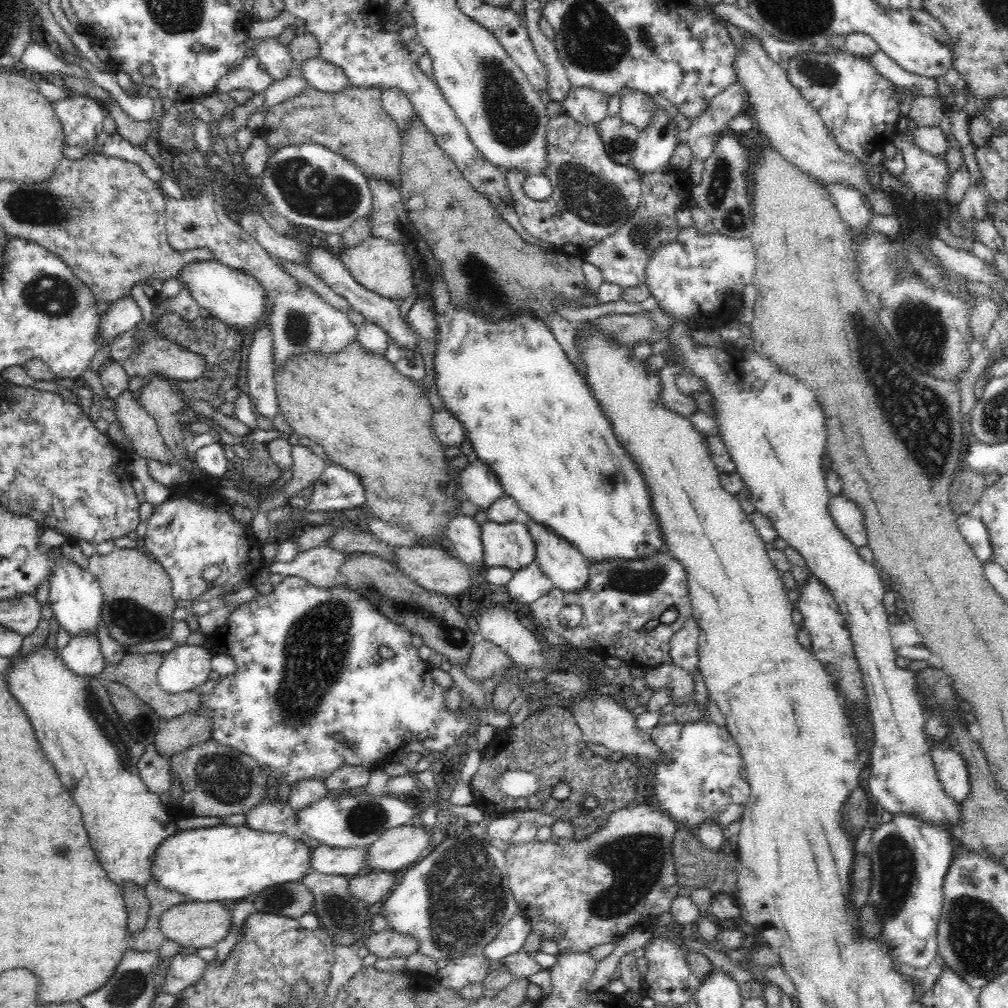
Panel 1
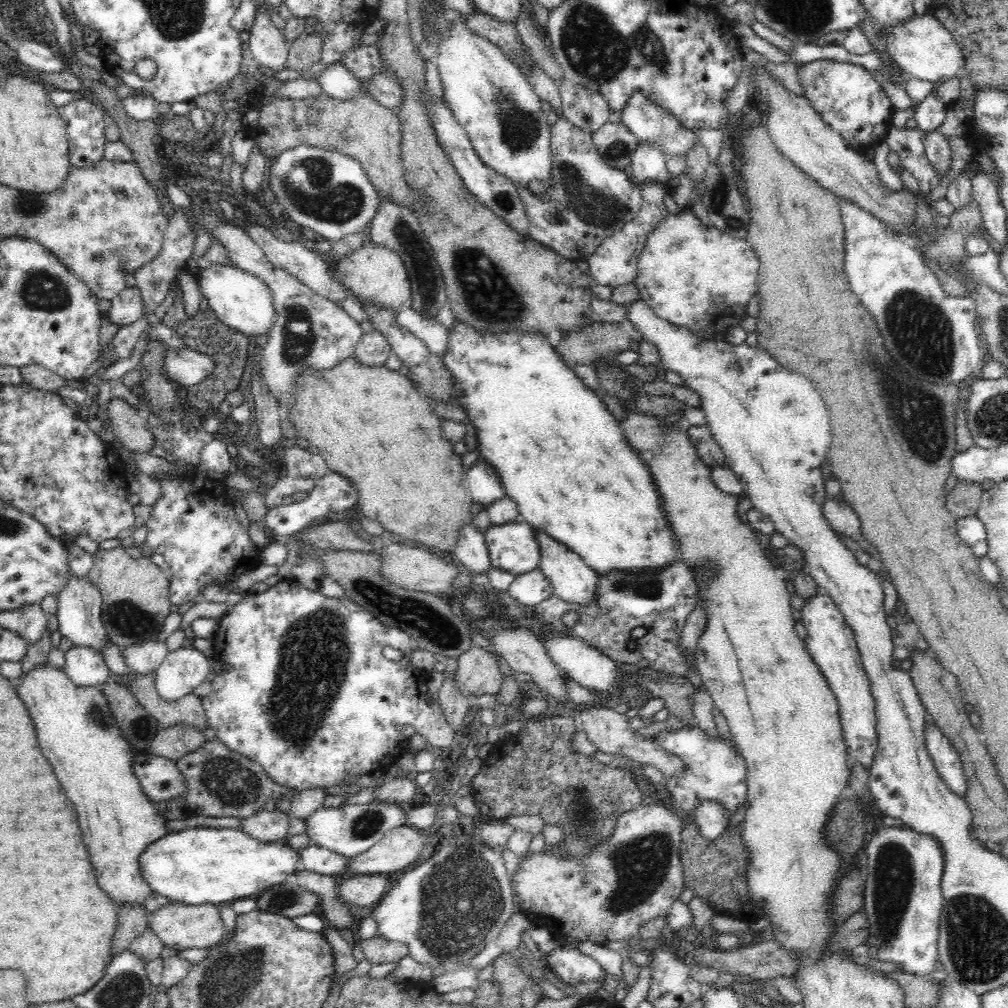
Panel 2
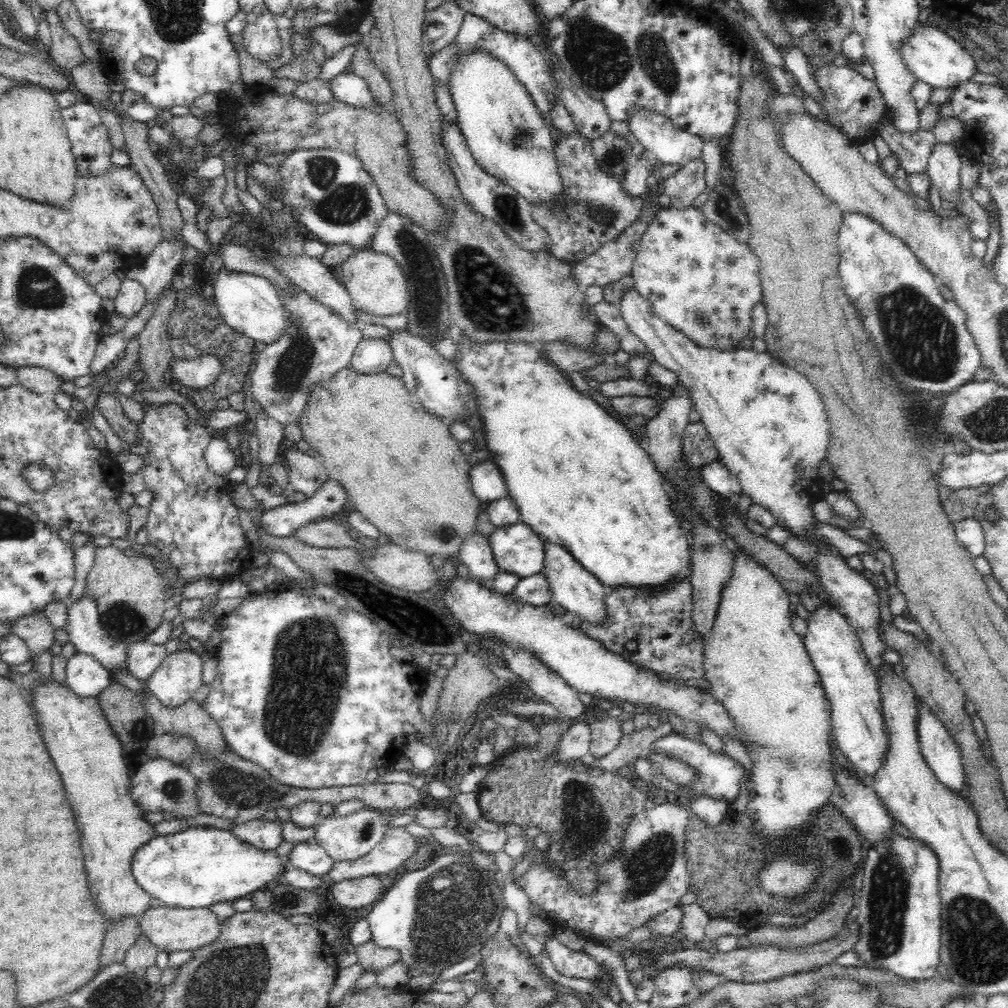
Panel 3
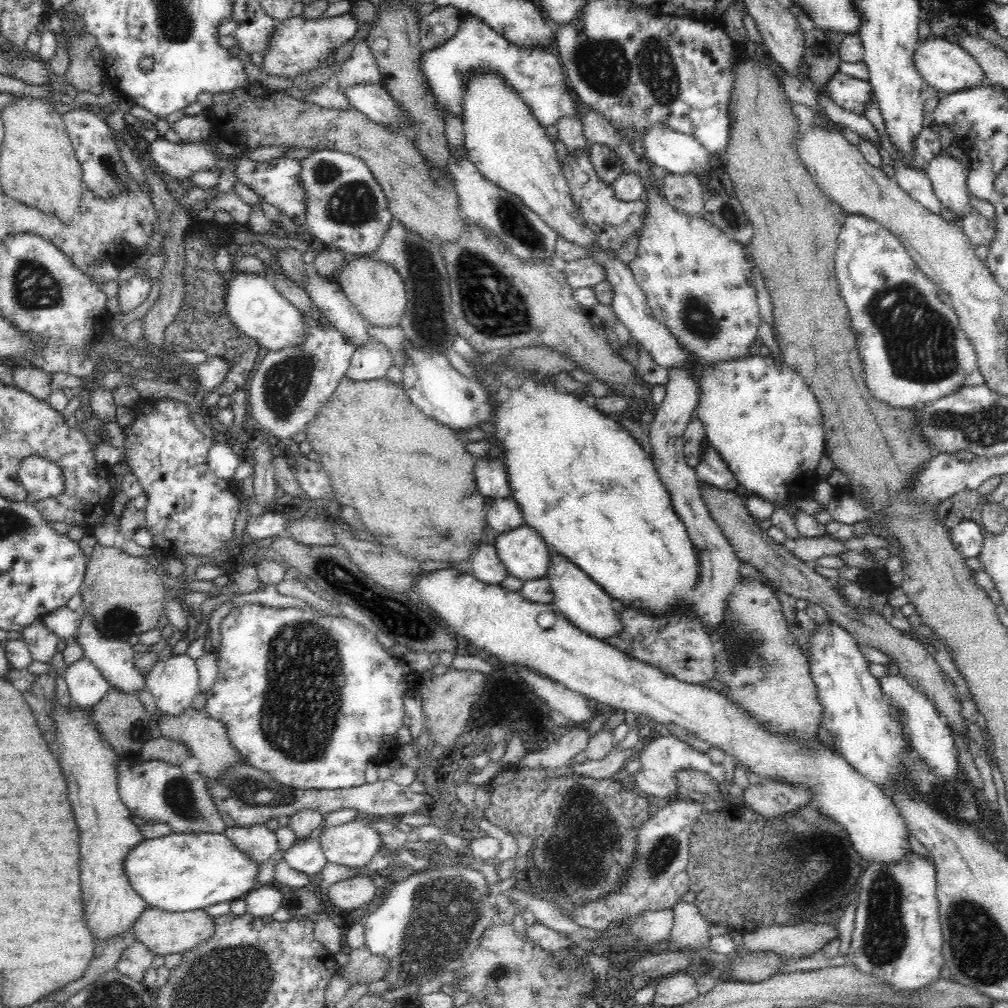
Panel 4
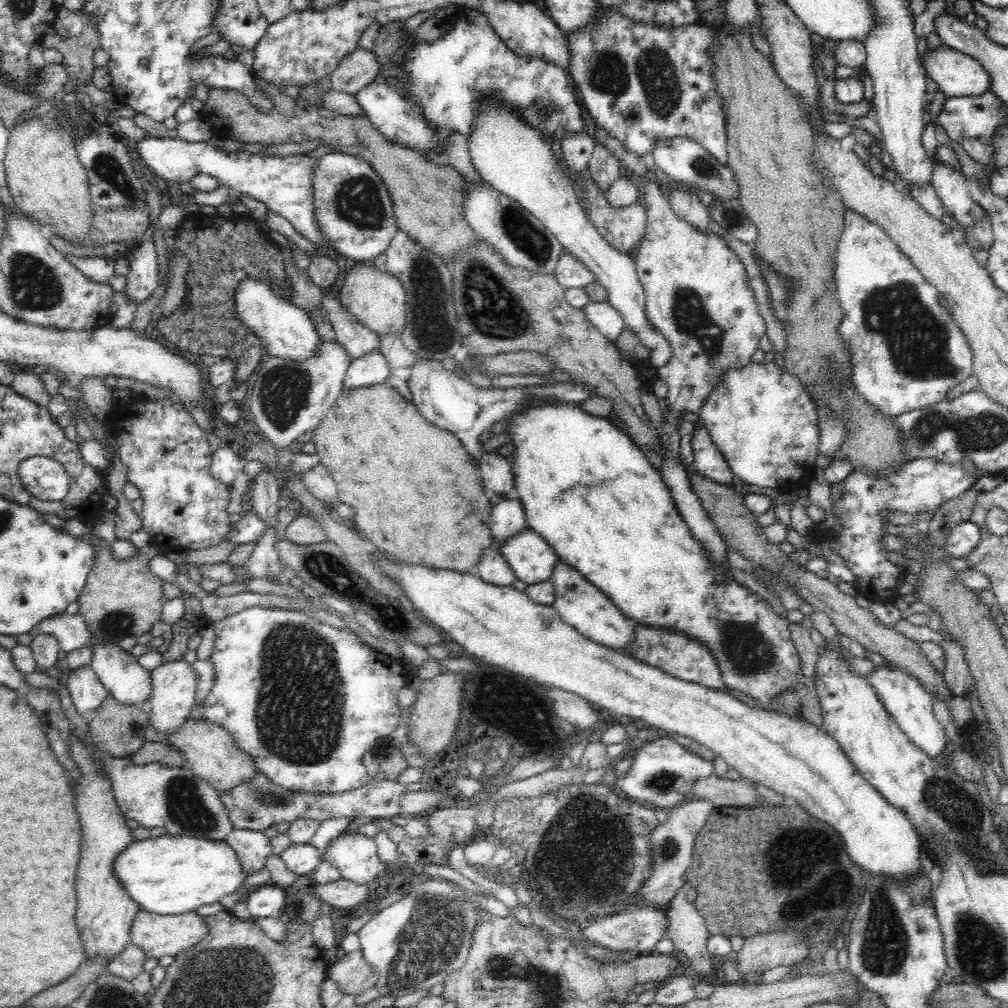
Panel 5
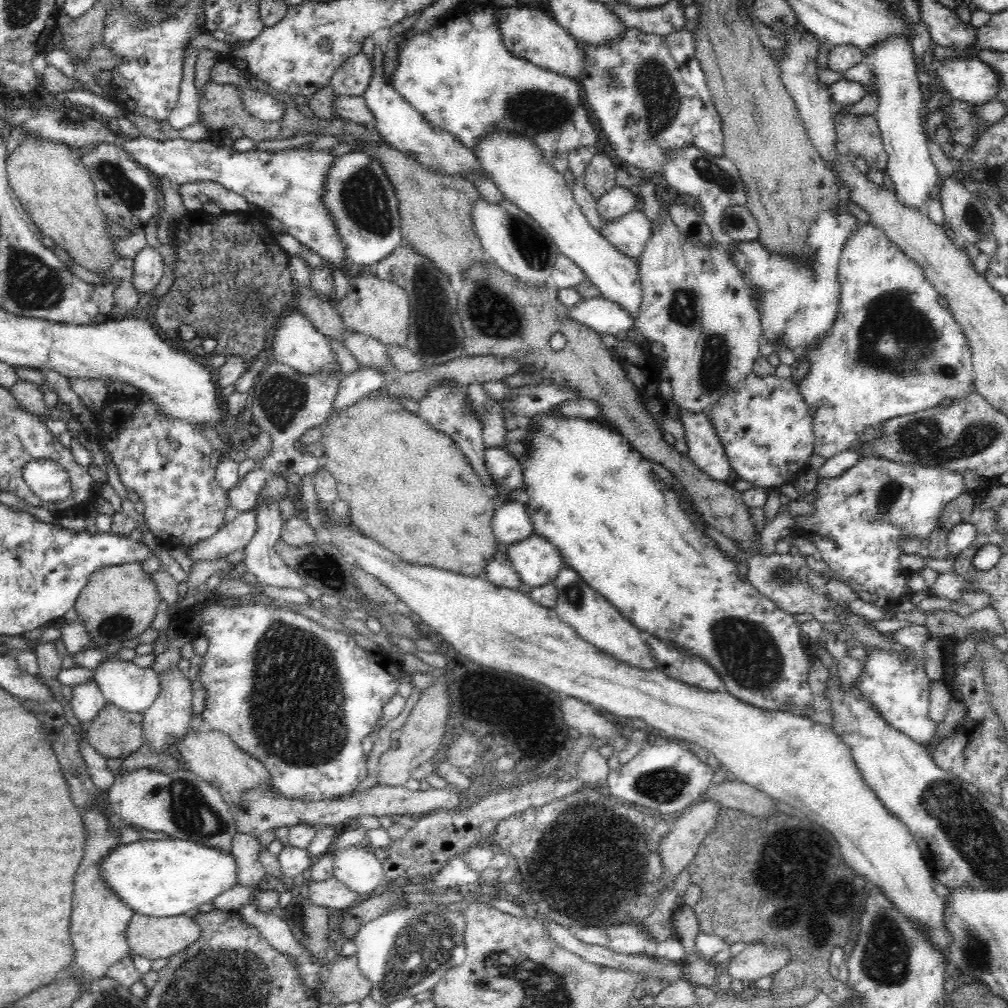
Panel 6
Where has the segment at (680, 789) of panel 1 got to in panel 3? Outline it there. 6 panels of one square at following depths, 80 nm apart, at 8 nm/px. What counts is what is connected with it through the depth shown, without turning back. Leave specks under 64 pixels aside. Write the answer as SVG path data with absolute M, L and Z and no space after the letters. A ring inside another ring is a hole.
M670 733L667 736L663 736L661 738L658 738L656 741L652 743L650 748L647 750L648 752L648 762L650 762L650 765L654 767L653 762L651 762L651 756L652 755L666 755L668 756L668 759L676 759L678 761L682 761L686 763L690 768L693 768L697 771L697 774L699 774L699 781L696 783L692 783L691 786L686 786L682 790L685 790L686 788L691 788L694 792L704 792L705 796L709 796L710 798L714 798L716 800L724 799L729 802L733 801L733 798L736 799L736 796L739 794L738 789L740 788L740 778L746 774L744 769L742 768L742 765L735 761L734 759L731 759L728 755L725 753L722 753L721 755L716 755L706 747L704 743L698 743L698 741L692 741L684 736L681 736L680 734L674 734Z

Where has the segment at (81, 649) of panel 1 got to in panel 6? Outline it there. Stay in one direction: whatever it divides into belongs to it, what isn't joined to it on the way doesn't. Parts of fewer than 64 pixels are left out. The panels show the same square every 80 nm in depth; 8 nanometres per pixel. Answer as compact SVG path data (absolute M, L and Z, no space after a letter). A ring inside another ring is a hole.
M95 681L72 687L71 707L78 723L86 730L107 703Z

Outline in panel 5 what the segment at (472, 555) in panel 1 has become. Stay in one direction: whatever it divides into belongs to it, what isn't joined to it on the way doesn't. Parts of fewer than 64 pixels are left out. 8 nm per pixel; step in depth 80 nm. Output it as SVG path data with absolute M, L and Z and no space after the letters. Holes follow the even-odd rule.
M494 546L482 555L477 566L480 579L486 583L512 587L518 580L502 553Z

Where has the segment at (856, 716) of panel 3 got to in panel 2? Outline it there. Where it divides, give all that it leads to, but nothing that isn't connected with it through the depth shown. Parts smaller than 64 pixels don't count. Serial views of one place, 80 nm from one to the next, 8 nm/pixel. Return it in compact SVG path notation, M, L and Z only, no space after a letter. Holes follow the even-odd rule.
M819 588L816 596L804 604L801 612L801 619L808 632L808 636L804 639L807 652L824 675L838 703L842 737L848 756L869 770L878 748L878 731L876 731L878 719L875 714L876 701L872 694L871 682L864 670L854 632L847 626L844 616L834 602Z

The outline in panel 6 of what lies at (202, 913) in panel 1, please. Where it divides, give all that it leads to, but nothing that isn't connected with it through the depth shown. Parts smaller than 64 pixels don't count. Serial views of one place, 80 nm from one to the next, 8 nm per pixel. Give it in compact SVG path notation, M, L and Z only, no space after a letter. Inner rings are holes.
M133 914L128 922L128 926L126 926L125 935L130 954L138 954L138 956L156 960L156 958L167 959L168 956L176 954L184 950L189 944L192 944L192 942L196 942L198 936L200 936L200 929L192 921L192 915L156 918Z

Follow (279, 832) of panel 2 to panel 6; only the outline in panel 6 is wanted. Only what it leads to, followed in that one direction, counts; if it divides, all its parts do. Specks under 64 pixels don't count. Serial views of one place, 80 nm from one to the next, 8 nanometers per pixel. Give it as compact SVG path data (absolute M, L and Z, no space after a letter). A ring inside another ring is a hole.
M236 833L232 839L231 854L235 857L236 882L248 886L250 890L269 882L260 861L258 861L258 850L261 846L255 836L244 833Z

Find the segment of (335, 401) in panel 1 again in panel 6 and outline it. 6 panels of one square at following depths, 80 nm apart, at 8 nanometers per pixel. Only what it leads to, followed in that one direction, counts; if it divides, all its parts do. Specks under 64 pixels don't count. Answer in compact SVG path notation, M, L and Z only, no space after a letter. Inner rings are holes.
M378 391L371 395L366 395L350 408L341 410L339 413L332 413L329 418L324 424L327 430L323 432L319 442L322 444L323 453L321 463L334 475L339 499L349 504L349 523L364 536L378 541L378 544L384 545L384 548L391 550L404 562L448 569L464 576L484 576L486 565L490 562L490 559L493 559L494 553L498 552L496 550L498 542L492 528L492 517L494 516L497 503L484 492L484 486L482 481L480 481L480 477L474 472L468 459L456 446L456 443L450 437L432 427L430 423L426 422L418 414L414 415L404 409L396 399L382 395Z

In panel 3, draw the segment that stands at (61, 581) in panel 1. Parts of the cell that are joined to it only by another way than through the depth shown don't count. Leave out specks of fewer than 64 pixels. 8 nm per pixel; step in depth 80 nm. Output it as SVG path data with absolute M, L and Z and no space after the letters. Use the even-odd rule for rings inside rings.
M83 597L81 602L76 602L76 604L70 604L69 598L64 603L70 609L68 610L68 621L65 630L68 632L70 643L76 647L76 651L96 659L102 667L110 671L110 675L112 675L114 680L117 672L130 673L129 666L127 665L128 648L130 648L130 645L115 642L102 629L95 601Z

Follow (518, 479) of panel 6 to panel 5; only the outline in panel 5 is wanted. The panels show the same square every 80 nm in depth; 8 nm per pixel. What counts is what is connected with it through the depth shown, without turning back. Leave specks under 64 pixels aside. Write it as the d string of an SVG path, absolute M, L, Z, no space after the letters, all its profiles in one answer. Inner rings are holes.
M488 450L482 455L478 467L485 488L496 494L514 494L515 476L510 458L497 450Z

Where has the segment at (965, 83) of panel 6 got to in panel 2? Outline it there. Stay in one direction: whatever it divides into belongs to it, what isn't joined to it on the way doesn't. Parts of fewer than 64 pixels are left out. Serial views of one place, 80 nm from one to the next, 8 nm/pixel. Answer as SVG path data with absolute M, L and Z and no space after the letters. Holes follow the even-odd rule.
M931 13L914 15L904 24L896 25L887 32L885 38L887 52L899 64L899 68L909 78L919 78L928 82L946 82L964 75L965 58L959 44L953 39L951 32Z

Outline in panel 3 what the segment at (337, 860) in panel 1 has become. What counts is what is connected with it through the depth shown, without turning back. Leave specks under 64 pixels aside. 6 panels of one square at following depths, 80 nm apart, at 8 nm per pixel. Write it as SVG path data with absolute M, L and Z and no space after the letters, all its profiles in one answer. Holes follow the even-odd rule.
M315 839L294 844L287 858L289 864L314 876L326 875L334 865L332 858Z

